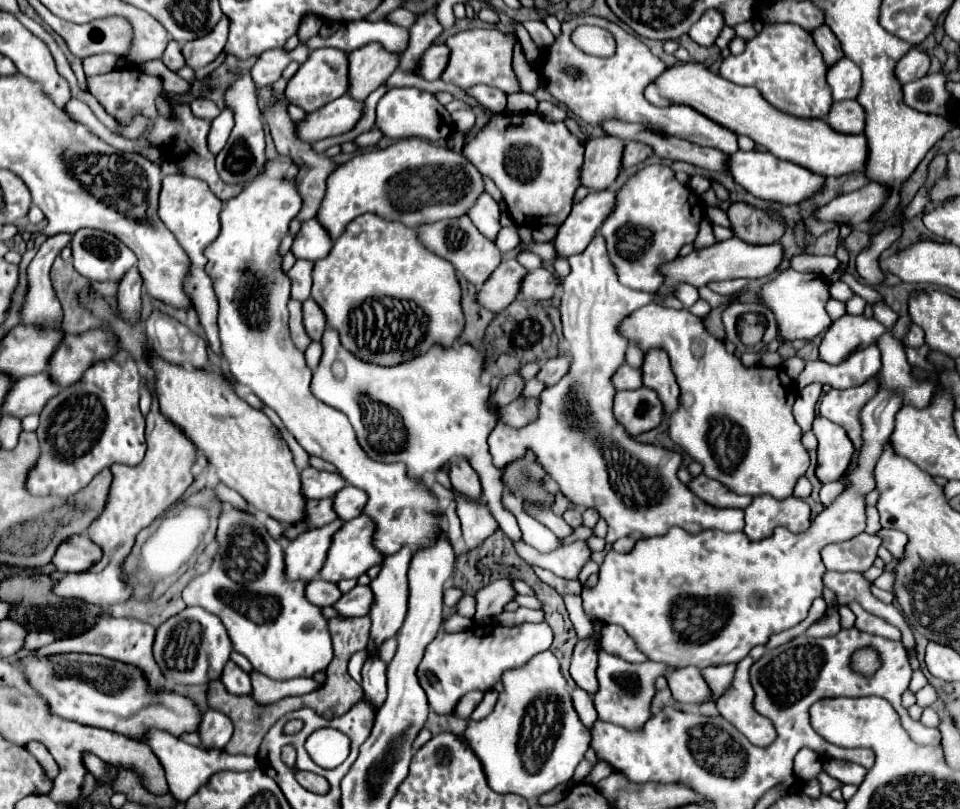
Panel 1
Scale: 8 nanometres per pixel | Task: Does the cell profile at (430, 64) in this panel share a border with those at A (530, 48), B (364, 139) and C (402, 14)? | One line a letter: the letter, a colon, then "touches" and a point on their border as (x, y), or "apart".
A: apart
B: apart
C: apart

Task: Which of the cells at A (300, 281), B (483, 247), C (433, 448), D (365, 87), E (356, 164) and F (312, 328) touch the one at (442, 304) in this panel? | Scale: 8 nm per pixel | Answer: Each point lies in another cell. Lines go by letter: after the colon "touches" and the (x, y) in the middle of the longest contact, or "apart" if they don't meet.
A: touches (312, 279)
B: touches (433, 252)
C: touches (379, 364)
D: apart
E: touches (379, 217)
F: touches (322, 310)

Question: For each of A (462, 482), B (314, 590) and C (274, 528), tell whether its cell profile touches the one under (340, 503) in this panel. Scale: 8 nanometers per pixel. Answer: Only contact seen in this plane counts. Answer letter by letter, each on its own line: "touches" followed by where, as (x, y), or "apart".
A: apart
B: apart
C: apart

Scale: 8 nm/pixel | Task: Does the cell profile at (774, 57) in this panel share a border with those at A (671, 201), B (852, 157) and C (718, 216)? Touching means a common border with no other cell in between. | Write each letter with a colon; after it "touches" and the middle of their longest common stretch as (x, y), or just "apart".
A: apart
B: touches (767, 100)
C: apart

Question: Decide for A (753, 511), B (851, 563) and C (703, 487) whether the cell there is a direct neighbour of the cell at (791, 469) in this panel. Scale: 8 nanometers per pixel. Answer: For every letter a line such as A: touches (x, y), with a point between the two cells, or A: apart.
A: touches (772, 496)
B: apart
C: touches (725, 486)

